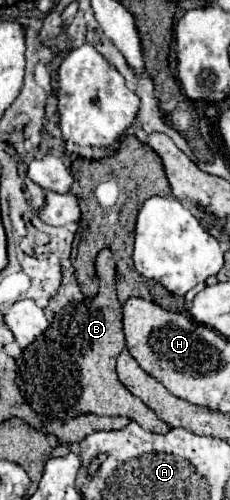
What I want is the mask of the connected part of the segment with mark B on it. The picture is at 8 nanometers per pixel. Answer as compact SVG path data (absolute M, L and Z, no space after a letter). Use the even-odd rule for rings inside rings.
M102 249L96 257L96 275L100 279L100 291L94 299L80 295L80 287L74 273L62 269L62 285L56 297L50 299L44 309L48 317L48 329L28 345L18 365L16 385L22 391L26 403L44 419L72 419L78 415L94 413L104 417L124 415L136 421L142 429L154 433L168 433L170 427L156 417L138 397L134 397L116 377L116 357L126 349L122 335L122 305L116 299L116 263L110 249Z

